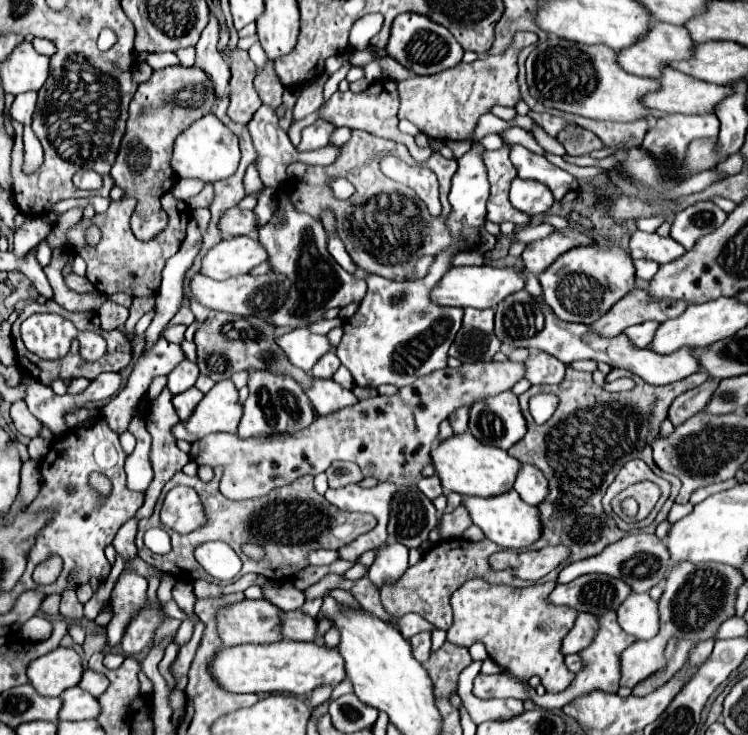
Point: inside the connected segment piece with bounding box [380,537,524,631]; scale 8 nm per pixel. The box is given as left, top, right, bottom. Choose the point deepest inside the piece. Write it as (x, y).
(425, 589)

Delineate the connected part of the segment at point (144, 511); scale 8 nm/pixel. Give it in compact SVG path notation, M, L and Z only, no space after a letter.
M164 389L164 391L160 393L160 397L148 405L146 427L148 427L148 431L150 431L150 435L152 435L150 461L152 461L152 467L154 467L154 479L152 479L150 487L146 489L146 493L144 493L146 497L144 497L142 507L136 511L136 519L144 519L144 517L150 517L150 515L152 515L154 505L156 505L156 501L158 501L160 493L162 493L162 487L164 487L164 485L172 479L172 475L174 475L174 473L182 471L182 467L190 461L190 457L188 457L184 451L180 451L180 449L178 449L176 439L174 439L174 435L172 435L172 427L174 427L174 423L178 423L180 419L178 419L178 415L176 415L176 409L174 409L174 405L172 405L172 401L170 401L170 399L172 399L172 393L170 393L168 389Z

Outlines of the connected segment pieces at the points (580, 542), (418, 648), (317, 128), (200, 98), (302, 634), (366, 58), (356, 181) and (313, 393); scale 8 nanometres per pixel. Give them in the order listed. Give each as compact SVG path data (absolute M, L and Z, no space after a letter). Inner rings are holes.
M566 369L566 377L558 385L532 385L526 393L520 395L520 407L528 421L528 433L524 439L514 443L508 449L508 455L516 457L524 463L534 463L550 483L550 495L538 505L542 519L542 535L528 549L542 549L548 545L564 545L570 549L568 559L564 559L550 575L558 575L568 563L598 555L606 545L618 541L626 533L620 531L612 517L602 511L602 495L608 485L618 475L620 467L630 459L642 459L656 475L664 477L672 483L672 493L660 511L660 521L666 519L674 499L680 491L680 481L674 475L660 471L652 463L650 443L660 431L660 423L668 417L670 403L684 391L698 387L708 379L706 371L698 371L678 383L670 383L664 387L654 387L634 377L624 369L612 369L606 381L614 381L618 377L630 377L636 381L636 387L626 393L608 393L604 387L592 381L592 373L582 373L574 369ZM536 393L552 393L560 399L556 413L544 423L536 425L532 415L528 413L528 399Z
M418 633L410 639L410 645L412 645L412 655L422 663L428 659L428 649L430 649L430 633Z
M318 119L314 125L310 125L302 131L302 141L296 149L300 153L304 153L304 151L314 151L314 149L330 145L330 137L332 137L334 129L336 129L334 125L326 123L324 119Z
M166 67L152 73L152 77L138 87L130 101L130 117L126 133L120 143L118 157L112 167L114 183L124 191L124 197L136 199L134 217L130 221L132 233L146 241L156 237L168 223L168 215L160 205L160 197L172 189L168 183L176 183L176 175L170 167L174 139L190 127L196 119L212 111L216 103L214 87L206 73L198 67Z
M300 609L286 611L286 613L282 613L278 629L280 629L282 637L286 637L286 639L314 641L314 637L316 637L316 619L308 617Z
M355 50L351 56L351 63L353 66L362 67L372 62L375 57L367 50Z
M352 131L352 139L342 147L342 155L336 159L336 163L328 167L308 167L300 179L294 179L292 185L284 189L284 193L290 197L294 207L298 207L298 211L306 211L308 215L314 215L314 219L318 221L322 221L322 211L334 213L336 235L346 245L346 251L352 257L352 261L366 273L374 273L388 279L402 279L406 273L412 271L412 267L422 255L438 255L448 247L466 249L468 243L464 243L464 239L454 239L446 227L446 219L450 215L448 189L450 179L456 171L456 161L444 159L440 153L432 153L432 157L426 161L426 167L430 167L438 177L440 201L444 207L442 217L434 219L428 213L428 207L422 203L422 199L414 195L414 191L388 179L380 171L378 161L382 155L388 153L402 159L410 157L408 149L400 143L374 137L366 131ZM332 175L344 175L356 187L350 199L340 201L330 195L330 191L326 189L326 179Z
M312 377L312 383L306 389L306 395L312 401L314 409L318 411L318 415L334 413L358 401L350 389L344 389L334 379L318 379L318 377Z

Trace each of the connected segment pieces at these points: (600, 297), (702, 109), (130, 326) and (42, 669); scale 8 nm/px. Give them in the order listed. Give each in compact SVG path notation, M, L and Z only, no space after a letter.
M592 243L586 247L574 247L562 253L546 271L540 273L540 283L544 289L544 301L562 321L572 323L594 323L610 307L620 301L628 291L634 289L634 261L618 243L608 247Z
M664 67L658 77L660 89L642 97L642 105L660 113L710 113L730 89L698 81L686 73Z
M146 295L146 297L134 299L134 301L132 301L132 307L130 307L130 317L128 317L126 325L124 325L124 333L126 333L126 335L132 335L136 323L140 321L140 317L142 317L144 313L148 313L150 309L154 309L154 295Z
M56 647L30 661L28 679L40 695L58 697L64 689L78 685L82 671L80 655L72 647Z

